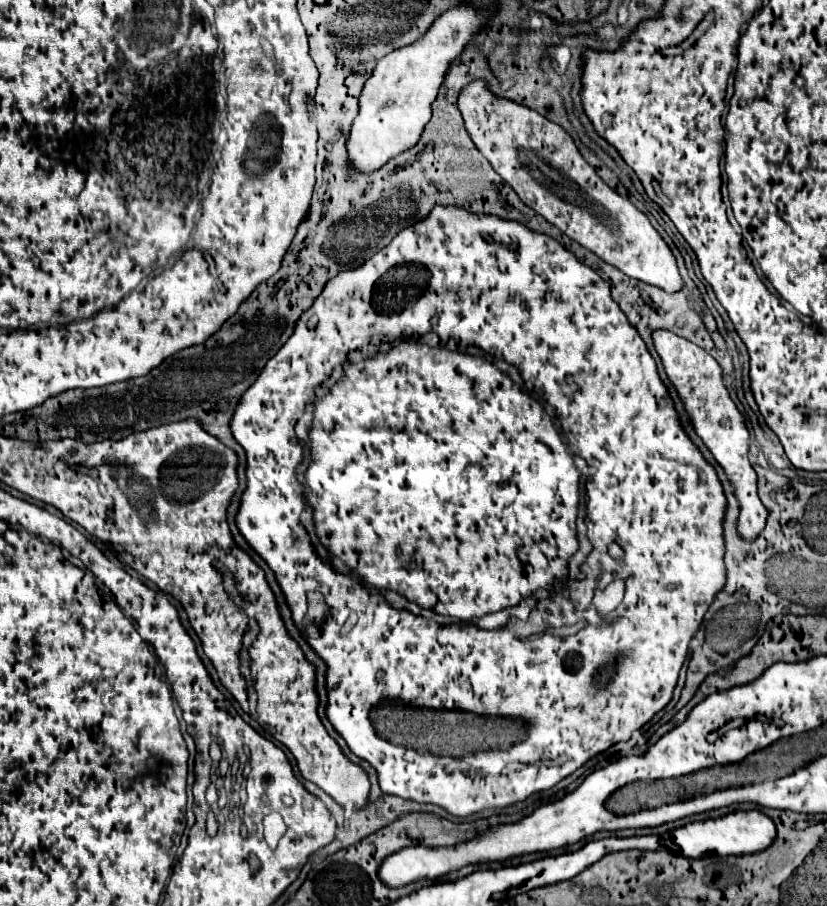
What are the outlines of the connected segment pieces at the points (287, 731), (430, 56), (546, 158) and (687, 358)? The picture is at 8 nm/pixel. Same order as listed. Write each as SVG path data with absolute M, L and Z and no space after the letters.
M254 640L254 654L252 656L252 666L254 666L254 690L258 694L258 706L256 706L256 714L258 714L258 722L260 724L268 724L268 728L264 728L274 740L282 742L296 758L298 762L298 770L302 774L304 780L314 782L316 786L320 786L326 794L330 794L340 806L354 806L354 808L362 808L368 800L368 790L370 790L370 782L366 772L358 766L352 764L340 750L340 746L334 742L334 738L330 738L330 734L326 732L326 728L322 726L318 714L316 714L316 706L318 706L318 696L316 696L316 688L314 688L314 678L306 676L306 660L294 660L292 658L292 642L286 642L286 648L290 652L286 652L286 666L288 668L280 668L278 660L272 660L272 644L266 644L258 640Z
M472 6L452 8L444 12L420 40L378 60L370 80L366 80L360 92L360 112L346 140L348 166L352 170L362 174L374 172L390 158L418 144L426 122L430 122L430 104L444 82L448 64L464 50L486 20L488 14L476 12Z
M484 80L470 82L460 92L458 108L478 150L526 206L626 276L654 284L670 294L684 288L676 258L652 228L648 216L602 182L562 126L518 102L496 98Z
M658 330L654 332L654 346L656 352L662 358L662 364L666 368L668 378L676 386L680 398L686 404L686 410L692 418L692 424L698 432L698 436L704 440L708 450L714 454L716 462L726 470L728 478L734 484L734 492L740 498L740 518L738 518L738 532L744 540L756 540L758 532L762 532L766 524L766 508L762 506L758 494L756 494L756 472L748 460L748 428L744 422L744 416L732 402L724 380L722 380L722 368L718 362L700 346L668 332L668 330Z

